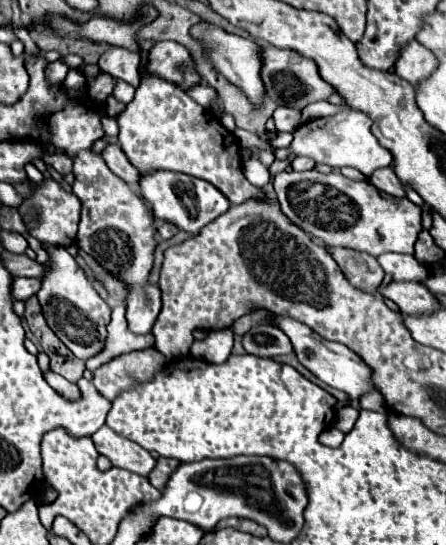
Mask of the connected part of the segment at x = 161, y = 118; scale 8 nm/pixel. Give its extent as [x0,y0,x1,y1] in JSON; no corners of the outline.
[117,59,263,205]

